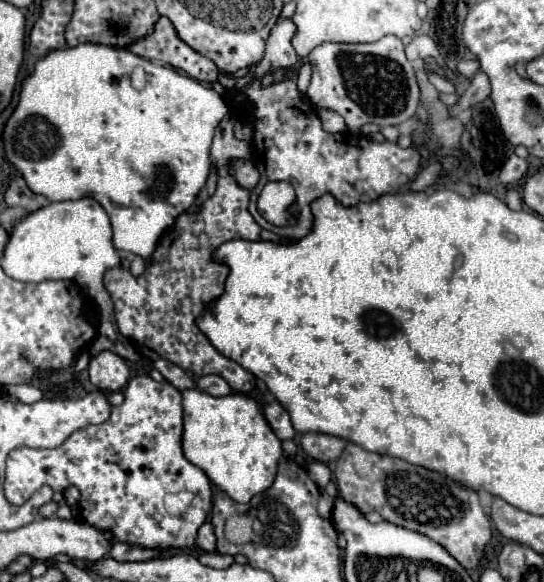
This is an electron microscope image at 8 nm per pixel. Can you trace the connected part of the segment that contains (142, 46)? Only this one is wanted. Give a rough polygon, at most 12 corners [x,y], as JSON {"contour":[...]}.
{"contour":[[167,17],[153,35],[129,45],[197,81],[217,81],[215,63],[179,41]]}

